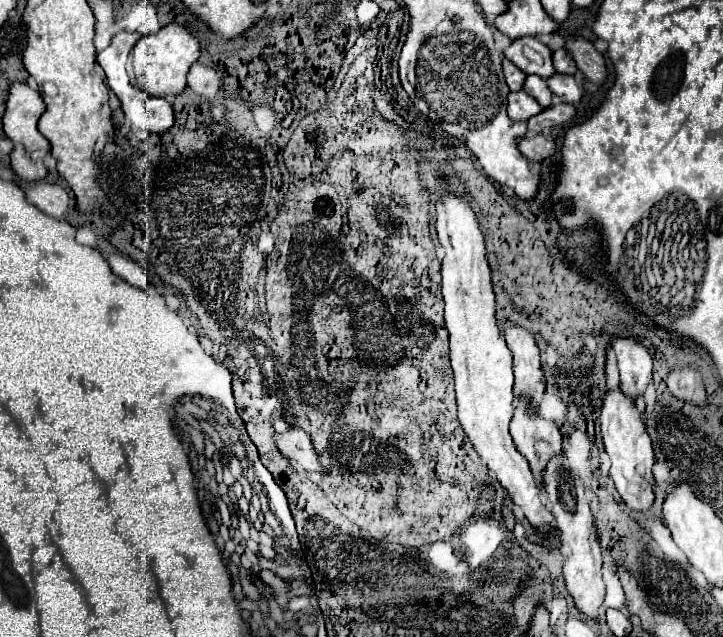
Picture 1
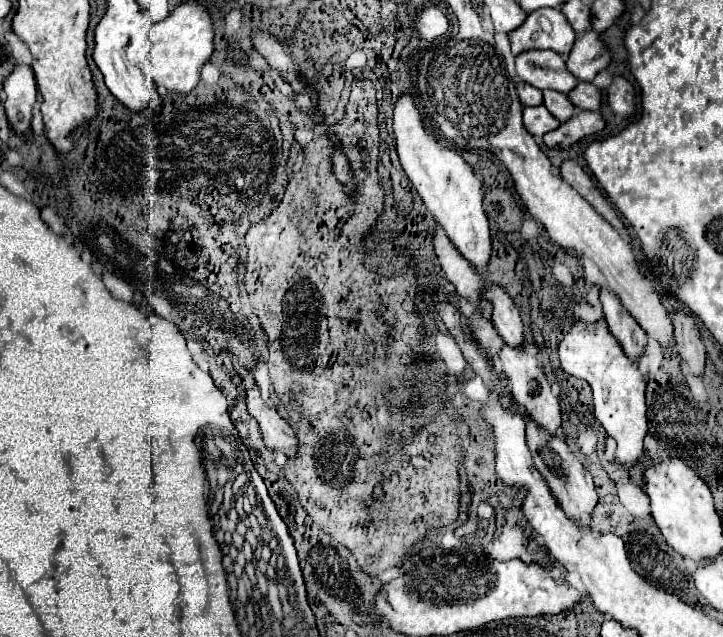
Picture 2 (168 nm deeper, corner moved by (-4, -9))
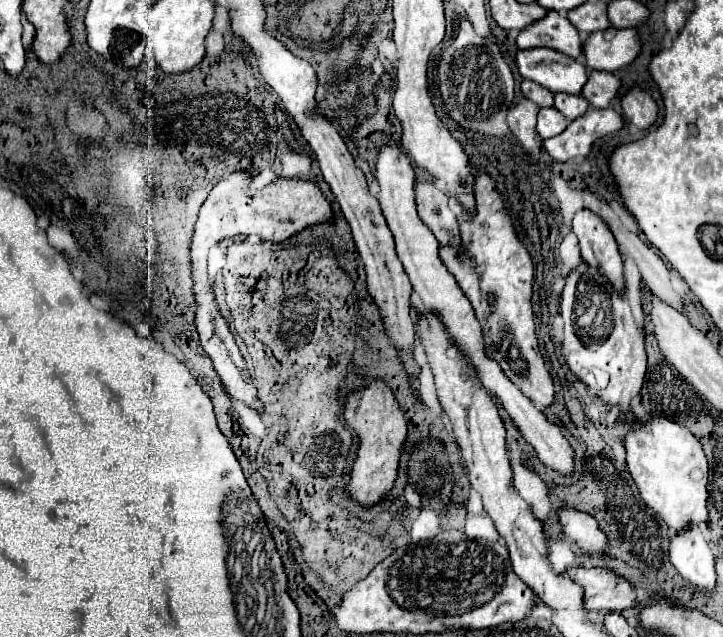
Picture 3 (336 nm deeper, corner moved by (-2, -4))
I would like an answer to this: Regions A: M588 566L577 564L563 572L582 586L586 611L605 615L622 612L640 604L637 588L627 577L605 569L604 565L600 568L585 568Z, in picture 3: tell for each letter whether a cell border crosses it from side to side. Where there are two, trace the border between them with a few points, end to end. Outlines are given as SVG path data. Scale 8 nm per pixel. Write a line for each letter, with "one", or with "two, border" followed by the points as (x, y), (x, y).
A: one

